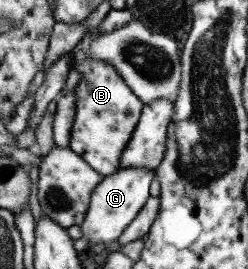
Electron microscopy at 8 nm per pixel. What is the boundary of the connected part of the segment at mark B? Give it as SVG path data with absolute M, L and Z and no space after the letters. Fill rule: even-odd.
M87 58L81 64L71 62L71 68L79 71L81 77L72 89L75 114L69 130L68 148L102 177L114 174L118 169L119 156L140 119L142 102L119 78L111 64Z

